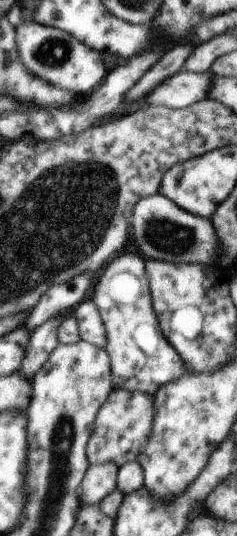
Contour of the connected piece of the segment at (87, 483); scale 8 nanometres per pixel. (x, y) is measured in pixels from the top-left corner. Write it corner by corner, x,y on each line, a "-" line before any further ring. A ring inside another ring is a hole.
112,462
89,465
79,488
79,501
83,506
92,506
102,501
112,490
117,489
119,467

